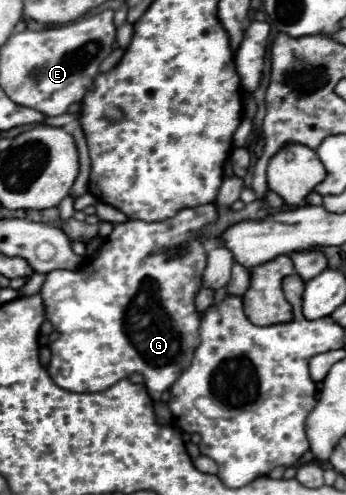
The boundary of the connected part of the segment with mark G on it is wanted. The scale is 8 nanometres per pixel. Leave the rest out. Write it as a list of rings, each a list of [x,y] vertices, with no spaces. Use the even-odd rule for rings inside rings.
[[[214,204],[180,210],[176,218],[164,222],[128,220],[116,224],[112,234],[102,242],[98,256],[88,260],[82,270],[54,270],[48,272],[42,284],[42,298],[46,304],[46,318],[52,322],[60,338],[50,344],[52,360],[48,366],[50,378],[70,392],[102,392],[122,378],[140,372],[152,400],[160,400],[172,382],[192,362],[192,350],[200,344],[198,326],[200,314],[194,308],[194,296],[200,288],[200,272],[206,266],[206,254],[196,232],[216,220]],[[186,244],[188,252],[182,258],[170,258],[174,248]]]

